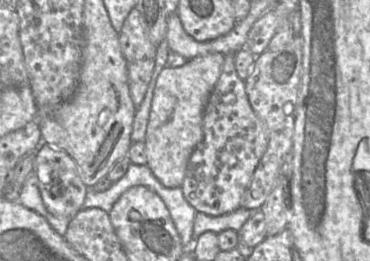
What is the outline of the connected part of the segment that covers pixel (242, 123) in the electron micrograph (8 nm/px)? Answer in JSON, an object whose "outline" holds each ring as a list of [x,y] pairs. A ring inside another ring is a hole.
{"outline":[[[234,55],[224,57],[221,75],[203,118],[203,139],[189,158],[181,185],[187,202],[197,211],[220,216],[241,207],[241,199],[268,143],[267,131],[252,109],[245,82],[238,76]]]}

